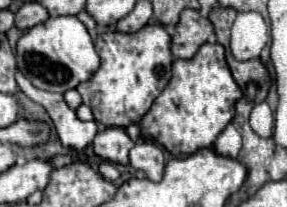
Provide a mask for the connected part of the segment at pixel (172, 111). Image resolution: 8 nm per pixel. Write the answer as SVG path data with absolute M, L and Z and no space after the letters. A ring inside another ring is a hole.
M205 43L193 59L175 59L169 87L155 99L153 107L141 119L141 135L153 137L175 157L187 157L201 147L211 147L217 135L231 123L233 105L243 93L235 83L225 61L223 45Z

